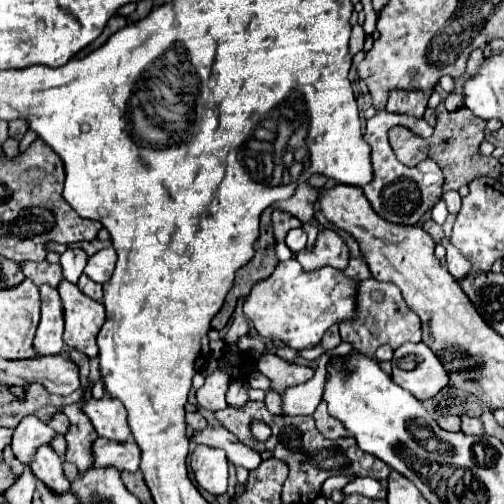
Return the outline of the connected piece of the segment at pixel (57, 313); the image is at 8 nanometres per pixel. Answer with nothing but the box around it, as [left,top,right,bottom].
[34,284,64,356]

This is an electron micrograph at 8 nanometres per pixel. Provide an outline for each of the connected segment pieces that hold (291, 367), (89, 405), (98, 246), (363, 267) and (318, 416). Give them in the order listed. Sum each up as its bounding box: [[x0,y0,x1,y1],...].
[[258,354,314,392],[82,396,130,442],[76,240,112,256],[344,258,370,280],[314,400,348,438]]

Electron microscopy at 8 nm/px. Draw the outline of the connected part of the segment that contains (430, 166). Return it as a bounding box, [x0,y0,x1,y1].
[362,110,444,224]

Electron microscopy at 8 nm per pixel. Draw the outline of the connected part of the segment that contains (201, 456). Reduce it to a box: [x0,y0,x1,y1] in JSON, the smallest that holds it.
[190,446,228,496]

